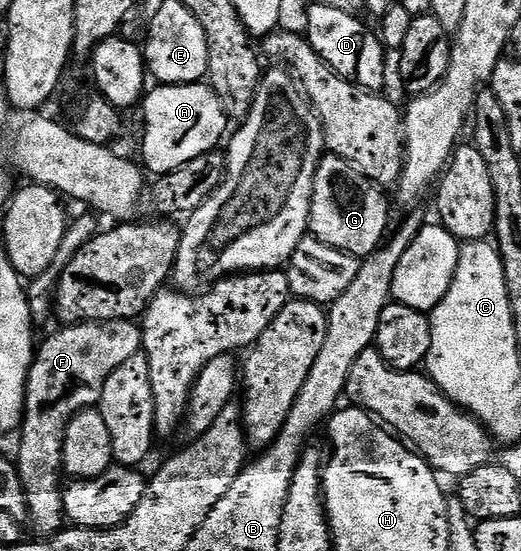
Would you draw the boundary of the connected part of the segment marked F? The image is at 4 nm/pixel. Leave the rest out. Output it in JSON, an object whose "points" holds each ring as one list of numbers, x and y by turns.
{"points":[[134,319,84,321,81,325,67,325,59,330,43,345,41,342,37,346,26,380,26,414,22,417,22,428,17,434,16,464,26,496,28,525,38,535,61,533,67,520,62,498,62,460,68,423,80,411,97,406,104,383,108,383,108,375,112,375,116,367,132,359,132,355,142,348,142,326]]}

